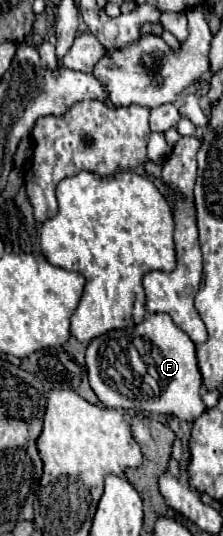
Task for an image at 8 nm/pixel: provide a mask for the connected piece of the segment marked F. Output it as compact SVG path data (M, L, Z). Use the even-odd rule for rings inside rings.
M150 313L142 323L108 331L96 337L86 349L86 367L90 387L106 407L114 409L138 409L162 415L176 415L184 421L194 421L204 413L204 403L200 399L202 377L196 361L196 345L188 335L174 325L168 313ZM130 343L140 355L144 369L130 371Z

